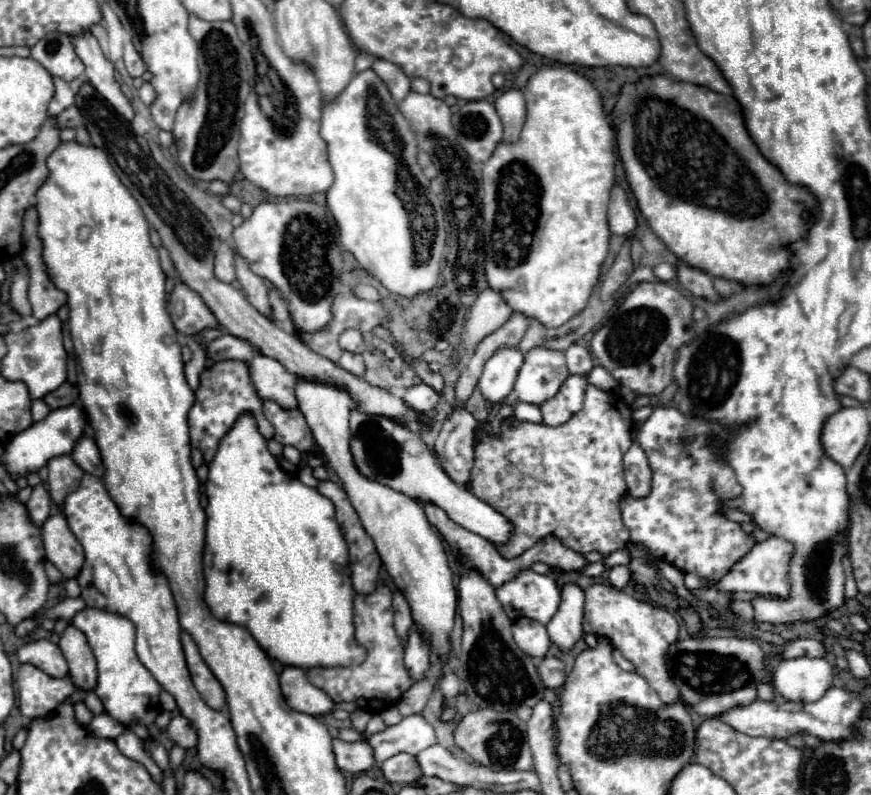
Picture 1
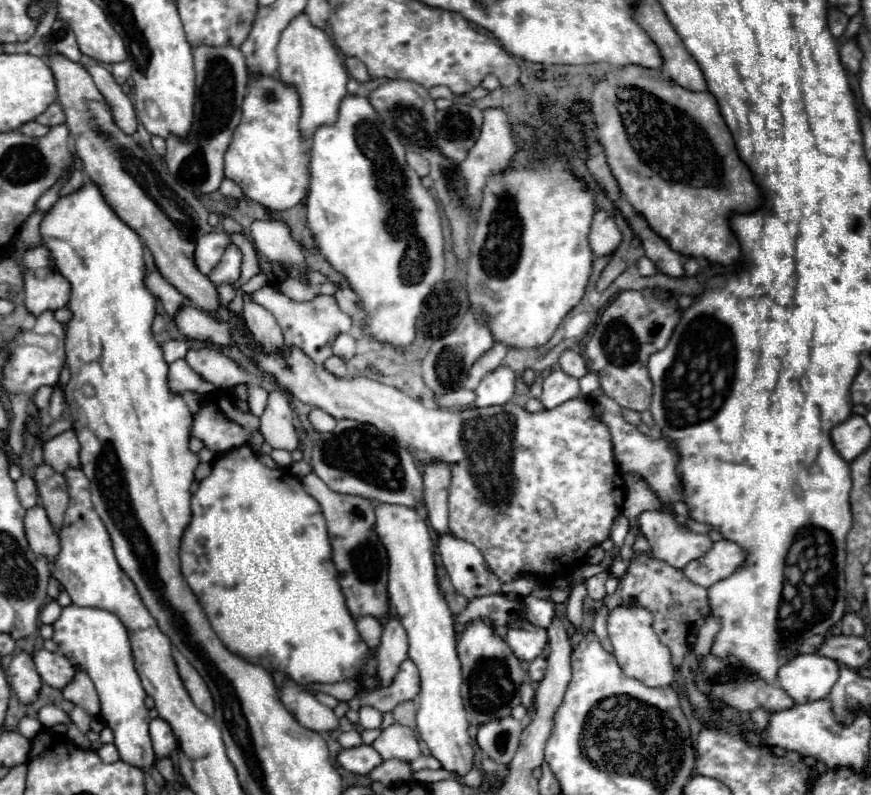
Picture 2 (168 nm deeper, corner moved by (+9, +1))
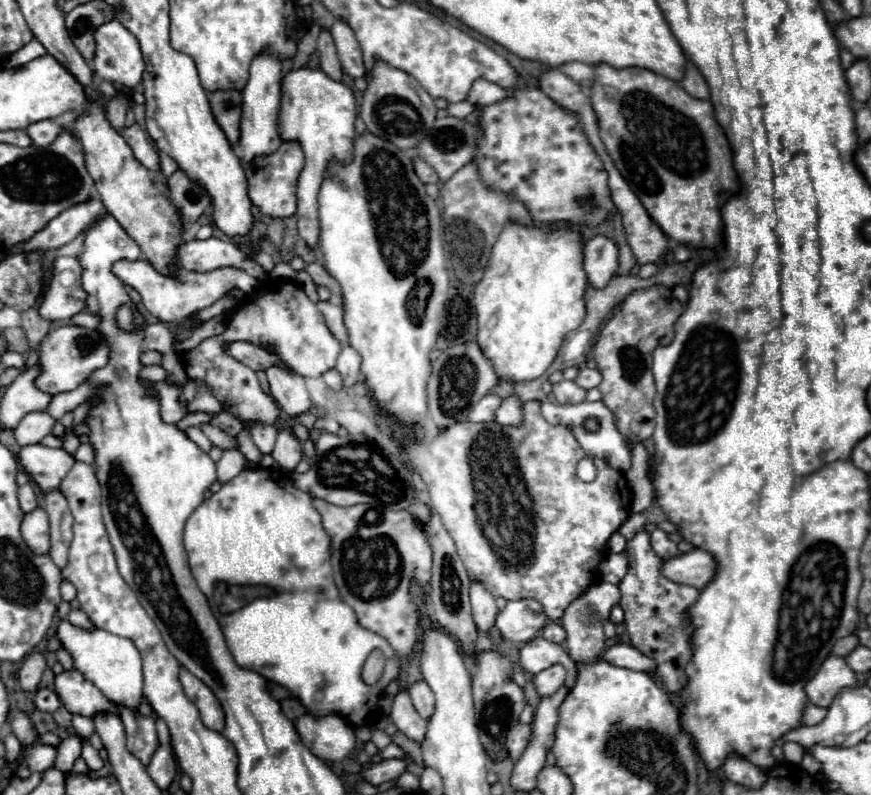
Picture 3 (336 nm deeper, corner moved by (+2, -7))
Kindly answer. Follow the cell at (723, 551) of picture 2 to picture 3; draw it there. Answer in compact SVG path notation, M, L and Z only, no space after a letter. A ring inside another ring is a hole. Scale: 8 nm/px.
M693 548L685 554L663 560L661 572L665 578L669 578L677 584L695 586L701 590L715 576L715 560L711 554L707 554L699 548Z

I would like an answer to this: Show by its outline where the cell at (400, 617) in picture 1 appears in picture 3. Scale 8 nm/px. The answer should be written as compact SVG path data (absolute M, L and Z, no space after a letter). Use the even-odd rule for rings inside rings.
M407 690L399 692L393 700L393 710L391 710L391 720L393 724L399 728L399 732L403 732L409 740L413 742L419 742L425 738L425 728L427 728L427 720L423 720L413 704L411 704L411 698L407 694Z

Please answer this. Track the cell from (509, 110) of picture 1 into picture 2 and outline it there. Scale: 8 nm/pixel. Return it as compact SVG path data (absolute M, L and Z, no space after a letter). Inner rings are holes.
M502 108L484 110L484 126L482 126L480 138L476 140L468 158L460 164L462 176L466 178L466 186L468 186L468 206L476 208L480 204L480 196L482 196L482 188L486 184L486 178L494 172L502 172L510 164L516 150L518 150L518 146L516 146L516 140L512 134L512 124L510 124L506 110L502 110Z

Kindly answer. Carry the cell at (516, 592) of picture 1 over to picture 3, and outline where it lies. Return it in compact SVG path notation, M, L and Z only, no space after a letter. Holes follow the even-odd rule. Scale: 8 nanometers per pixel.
M549 622L549 624L543 628L541 636L543 636L545 640L549 640L549 642L563 644L563 640L565 640L565 630L563 630L561 624L557 624L557 622Z

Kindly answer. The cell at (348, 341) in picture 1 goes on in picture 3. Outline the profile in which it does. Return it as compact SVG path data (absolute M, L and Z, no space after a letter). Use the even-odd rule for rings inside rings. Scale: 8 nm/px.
M345 346L337 358L337 370L343 378L345 386L353 386L361 380L361 356L357 356L357 352L351 346Z

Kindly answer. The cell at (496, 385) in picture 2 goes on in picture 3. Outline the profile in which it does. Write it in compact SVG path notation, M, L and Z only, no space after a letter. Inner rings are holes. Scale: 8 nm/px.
M517 396L505 398L501 408L495 412L495 420L499 424L521 424L521 420L523 420L523 402Z

